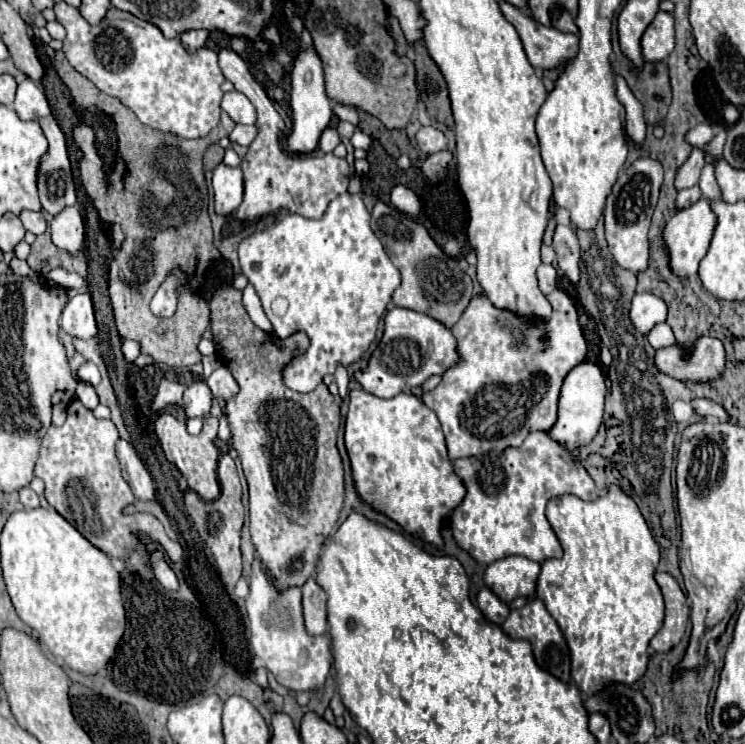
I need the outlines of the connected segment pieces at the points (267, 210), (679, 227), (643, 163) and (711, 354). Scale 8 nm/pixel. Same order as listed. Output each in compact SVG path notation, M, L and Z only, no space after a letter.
M221 50L219 52L219 66L223 76L233 82L233 86L245 94L251 104L257 108L257 128L259 136L249 146L247 156L241 162L243 174L245 174L245 198L241 206L237 208L235 216L239 220L255 220L259 216L273 214L281 208L289 212L297 212L307 218L321 218L331 198L337 198L339 194L347 192L347 184L351 178L349 164L345 158L337 158L333 154L325 156L305 156L305 154L293 154L283 148L285 140L285 122L279 116L279 112L273 108L269 96L265 90L255 82L251 76L247 64L241 60L241 56L233 50Z
M701 198L699 202L695 202L691 208L685 208L681 212L677 212L663 228L663 246L669 258L669 268L675 276L685 278L697 272L697 266L701 262L701 258L707 254L709 250L709 242L713 236L713 228L715 228L715 214L709 206L709 202L705 198Z
M637 158L629 168L625 168L619 174L611 194L607 196L605 236L609 242L609 250L619 266L623 266L635 274L645 270L647 262L649 262L647 232L649 232L649 224L651 224L651 214L653 214L657 198L659 198L661 184L663 184L661 164L651 158Z
M699 338L691 358L683 358L679 346L661 348L655 354L655 366L661 374L687 380L713 380L723 372L725 366L725 348L717 338Z

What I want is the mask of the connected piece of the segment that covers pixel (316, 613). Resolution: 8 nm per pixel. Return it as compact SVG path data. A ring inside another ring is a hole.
M311 576L303 588L303 620L305 628L313 636L321 636L327 632L327 594L319 588L315 578Z

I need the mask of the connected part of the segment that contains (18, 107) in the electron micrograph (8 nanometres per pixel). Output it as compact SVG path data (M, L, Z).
M25 78L17 86L17 96L15 96L13 108L21 120L37 120L41 116L51 114L51 108L49 108L49 102L47 102L43 90L31 78Z

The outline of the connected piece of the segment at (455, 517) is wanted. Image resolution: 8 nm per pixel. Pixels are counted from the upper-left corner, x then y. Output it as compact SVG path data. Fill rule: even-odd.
M533 432L517 448L505 448L501 454L481 458L459 458L453 462L467 494L451 512L451 532L455 542L477 562L489 564L509 554L525 556L535 562L561 558L559 540L545 518L549 498L575 494L581 500L595 500L597 488L587 470L561 444L545 432Z

